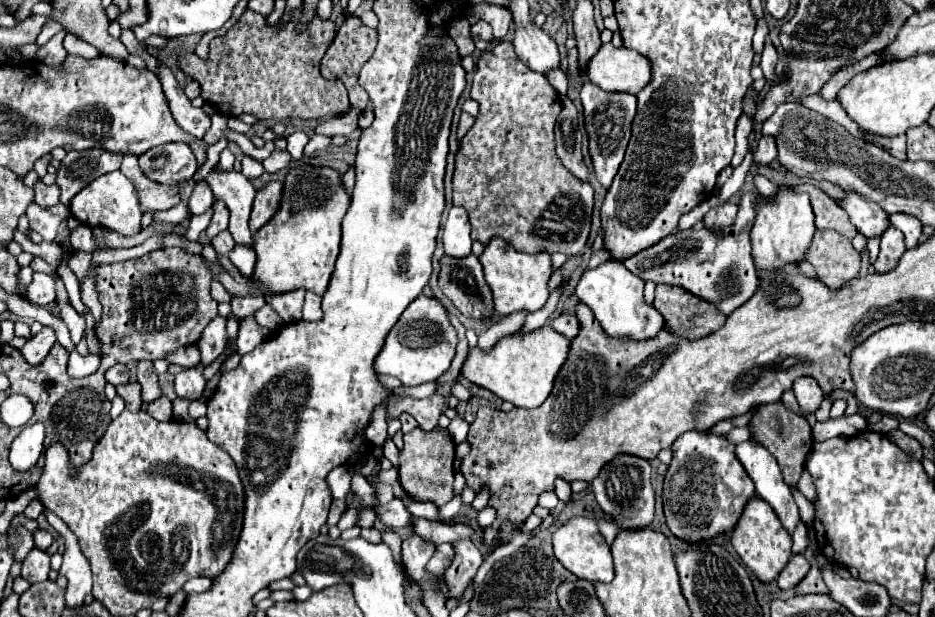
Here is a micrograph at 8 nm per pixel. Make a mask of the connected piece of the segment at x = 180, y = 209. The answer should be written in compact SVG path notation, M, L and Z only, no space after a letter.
M180 202L178 206L174 206L172 210L168 210L168 212L158 212L156 216L154 216L154 220L162 220L162 222L182 222L182 218L186 218L188 214L188 206L184 204L184 202Z

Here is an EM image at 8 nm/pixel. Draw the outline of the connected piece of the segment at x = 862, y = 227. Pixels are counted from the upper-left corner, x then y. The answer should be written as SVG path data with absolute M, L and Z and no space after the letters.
M842 190L842 196L838 196L838 204L846 210L858 232L862 232L866 238L882 236L888 224L888 214L874 202L866 200L862 194L854 190Z

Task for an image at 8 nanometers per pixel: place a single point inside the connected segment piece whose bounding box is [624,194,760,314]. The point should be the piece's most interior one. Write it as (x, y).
(719, 267)

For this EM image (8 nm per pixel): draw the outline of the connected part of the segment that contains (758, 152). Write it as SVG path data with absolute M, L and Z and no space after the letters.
M762 136L758 142L758 148L754 150L754 162L756 164L770 164L772 160L776 160L776 156L778 156L776 140L772 136Z

